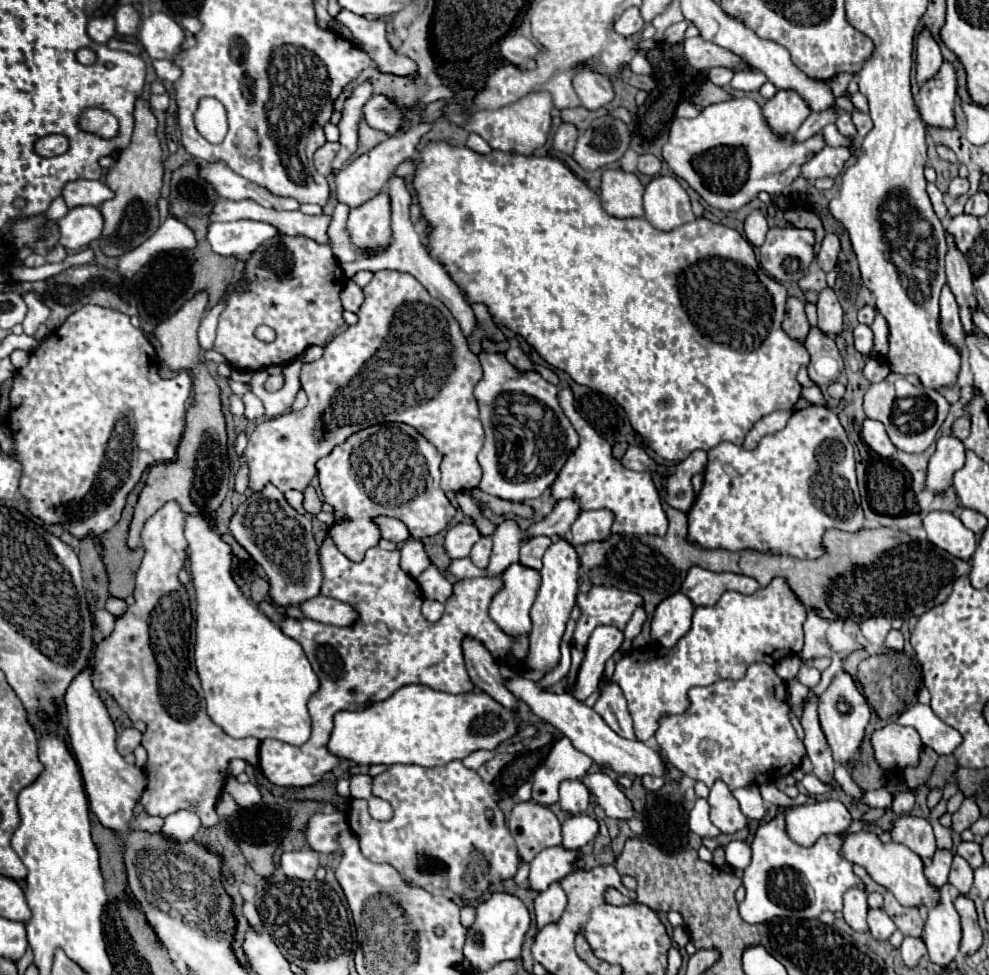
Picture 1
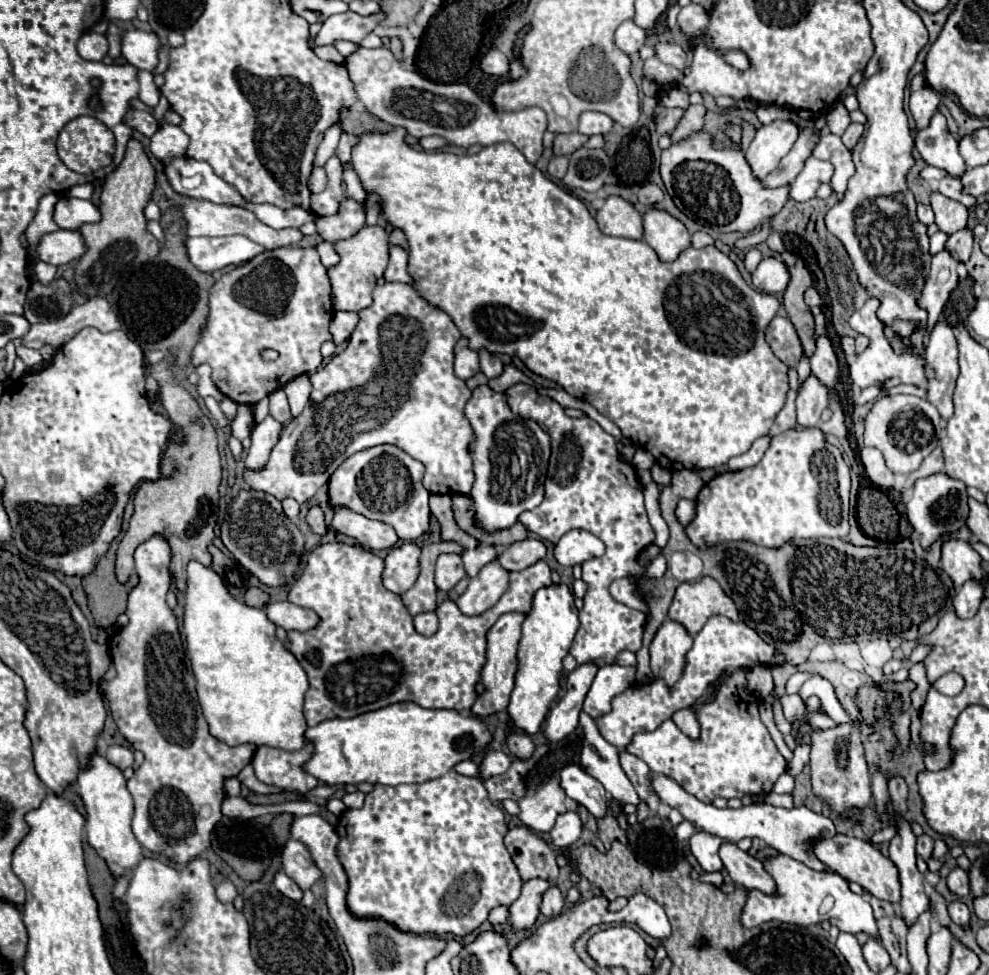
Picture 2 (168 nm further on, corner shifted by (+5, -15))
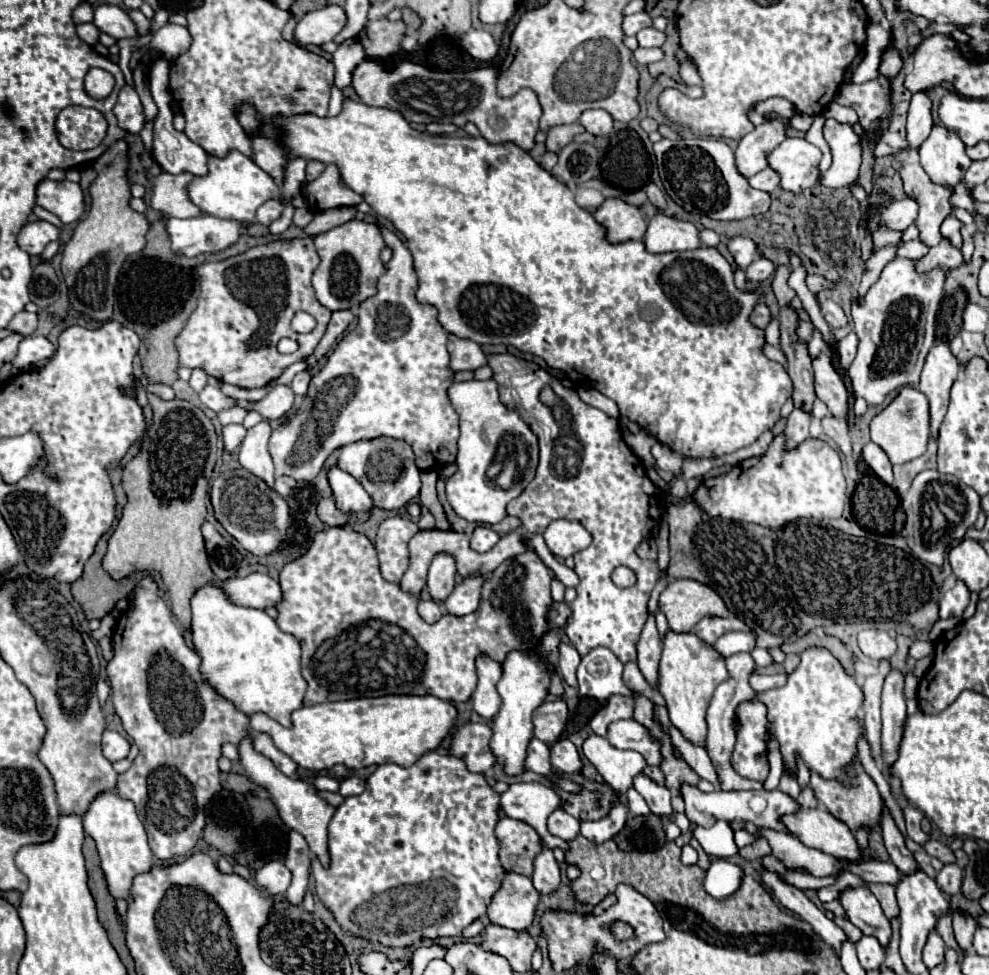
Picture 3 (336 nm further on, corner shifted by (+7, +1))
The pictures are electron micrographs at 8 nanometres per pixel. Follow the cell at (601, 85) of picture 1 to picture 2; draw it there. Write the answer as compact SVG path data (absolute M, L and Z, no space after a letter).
M582 112L578 132L586 134L586 136L594 136L594 134L606 136L612 130L612 126L614 126L612 118L602 112Z

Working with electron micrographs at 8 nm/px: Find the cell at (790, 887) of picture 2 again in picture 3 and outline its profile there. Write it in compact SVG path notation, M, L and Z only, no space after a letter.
M866 886L846 888L838 896L848 920L858 926L864 934L876 936L882 944L882 948L888 946L890 940L890 920L884 916L876 896Z

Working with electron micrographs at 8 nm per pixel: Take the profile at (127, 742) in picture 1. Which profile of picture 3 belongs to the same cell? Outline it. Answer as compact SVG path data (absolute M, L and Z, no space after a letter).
M106 730L102 736L102 750L110 762L116 762L116 760L122 760L128 756L130 742L124 736L120 736L118 732Z

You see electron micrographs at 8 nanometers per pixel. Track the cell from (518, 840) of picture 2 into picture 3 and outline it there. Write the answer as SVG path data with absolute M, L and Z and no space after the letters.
M506 816L496 824L496 836L500 840L500 862L502 862L504 870L530 876L534 872L534 858L546 848L546 844L538 836L538 832L534 828L530 828L530 824Z

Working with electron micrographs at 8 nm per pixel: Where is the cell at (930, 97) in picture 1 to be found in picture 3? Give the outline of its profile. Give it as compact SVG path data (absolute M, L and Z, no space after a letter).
M940 124L932 126L932 132L920 144L918 154L920 164L928 172L930 180L946 186L958 186L972 162L966 156L966 146L962 140L958 140L958 134Z

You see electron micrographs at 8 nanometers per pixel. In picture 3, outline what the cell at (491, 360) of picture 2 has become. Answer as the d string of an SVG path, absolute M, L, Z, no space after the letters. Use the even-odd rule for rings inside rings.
M488 354L486 358L488 358L488 366L494 370L492 378L498 382L500 400L504 404L516 402L522 410L530 412L536 420L540 420L544 426L550 428L550 438L552 438L550 462L540 462L540 468L538 468L538 474L534 476L534 480L526 486L526 490L518 498L514 498L508 504L506 512L510 516L518 516L522 520L524 530L538 532L538 534L542 534L546 530L546 526L550 522L554 522L556 518L576 518L586 526L586 530L594 538L590 546L580 550L574 556L574 560L576 560L574 570L580 578L580 584L576 588L578 598L570 604L571 608L574 608L574 616L570 618L570 624L566 624L564 632L580 656L586 656L590 650L594 650L598 646L604 646L604 648L610 648L624 664L630 660L636 660L636 642L640 638L640 630L646 622L646 612L648 612L646 604L648 604L650 592L658 580L658 564L642 560L636 554L636 546L652 534L652 526L660 520L660 516L664 512L664 504L666 504L664 494L656 486L652 488L652 482L646 476L642 462L634 456L634 452L624 442L618 420L610 418L606 412L602 412L598 408L584 404L574 390L566 390L556 378L552 378L546 370L542 370L534 362L514 358L512 354ZM530 386L534 386L534 396L526 396L526 390ZM544 386L550 386L554 390L554 394L564 400L566 408L550 408L550 406L542 404L538 396ZM616 566L632 568L638 578L636 584L630 588L614 586L614 582L610 580L610 574Z

